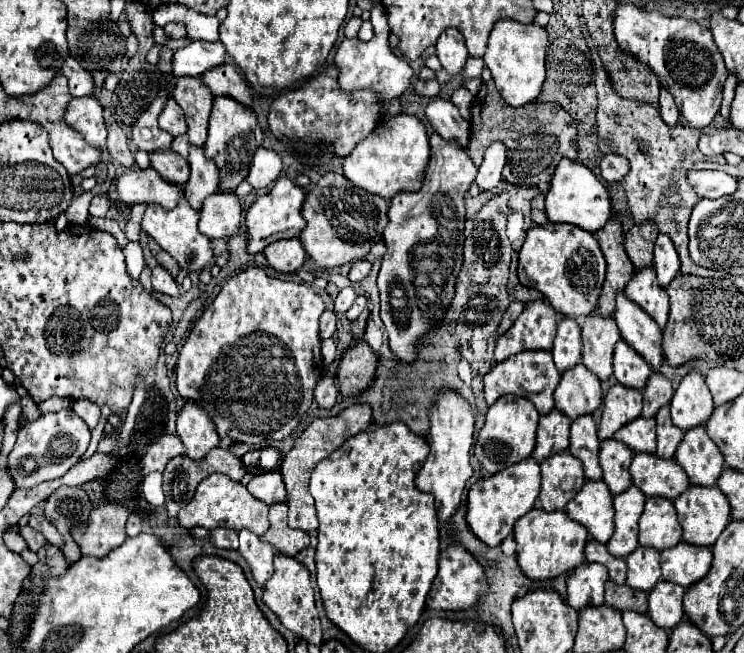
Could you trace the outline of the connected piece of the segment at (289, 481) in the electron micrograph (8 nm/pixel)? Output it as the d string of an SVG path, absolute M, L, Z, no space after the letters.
M354 404L346 410L342 410L338 416L332 418L316 418L312 420L304 432L296 438L292 450L284 456L282 466L280 466L280 474L284 480L284 486L288 490L288 498L286 504L290 508L288 512L288 524L292 528L304 530L304 532L316 532L318 528L318 518L316 518L316 508L314 508L314 498L308 492L308 482L310 482L310 474L316 466L316 462L324 460L328 454L332 454L332 450L338 450L342 446L344 440L348 440L350 436L356 436L358 432L366 430L372 422L372 408L368 404Z

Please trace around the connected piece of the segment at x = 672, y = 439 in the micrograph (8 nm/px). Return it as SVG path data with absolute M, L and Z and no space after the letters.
M664 406L656 414L656 434L658 434L658 450L656 450L656 454L660 458L674 458L674 452L676 452L678 444L682 442L684 432L680 428L672 426L668 406Z

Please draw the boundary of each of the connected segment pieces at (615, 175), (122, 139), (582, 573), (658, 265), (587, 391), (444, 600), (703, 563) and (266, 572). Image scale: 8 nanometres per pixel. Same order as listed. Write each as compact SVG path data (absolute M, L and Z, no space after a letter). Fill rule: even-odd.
M606 154L600 160L600 174L606 182L620 182L628 172L628 160L618 154Z
M104 108L104 124L106 124L106 130L108 130L108 144L106 144L106 148L108 148L110 156L112 156L112 160L118 160L118 164L122 164L126 168L134 166L136 162L134 162L134 156L132 156L132 152L128 148L126 134L122 130L118 130L118 126L116 126L114 118L110 116L108 108Z
M590 562L580 564L566 580L566 602L574 610L582 610L586 606L602 606L606 580L606 566Z
M660 234L654 244L654 270L656 270L658 284L662 288L666 288L680 270L678 252L676 252L672 240L666 238L666 234Z
M582 364L562 374L562 380L554 392L556 410L568 418L592 414L602 402L602 388L598 376L590 374Z
M452 544L440 554L440 570L432 582L432 590L428 592L426 606L436 610L464 610L476 604L484 596L486 588L484 568L460 544Z
M680 542L674 548L662 550L662 580L678 586L692 586L702 580L712 564L712 550Z
M242 530L240 532L240 550L238 550L244 560L248 562L254 580L264 586L264 582L270 578L270 574L274 572L272 560L274 560L274 546L262 542L256 534L252 534L250 530Z

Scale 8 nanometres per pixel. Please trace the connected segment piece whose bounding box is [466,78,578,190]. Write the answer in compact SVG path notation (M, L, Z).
M492 78L488 82L482 82L478 94L474 96L470 126L470 144L466 152L474 164L480 166L483 152L492 142L504 142L504 146L510 150L510 158L508 166L502 170L502 176L506 182L518 188L546 188L546 168L552 168L552 152L566 152L568 158L578 156L578 148L574 144L576 124L562 106L548 102L530 102L522 108L512 108L502 100Z

